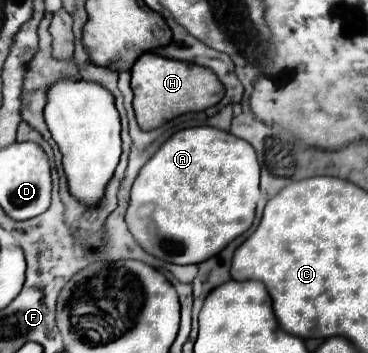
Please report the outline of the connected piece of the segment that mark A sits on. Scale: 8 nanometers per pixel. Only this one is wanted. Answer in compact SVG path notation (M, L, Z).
M214 127L174 133L140 169L132 185L126 223L150 255L176 263L202 263L252 227L260 199L260 163L254 147Z

